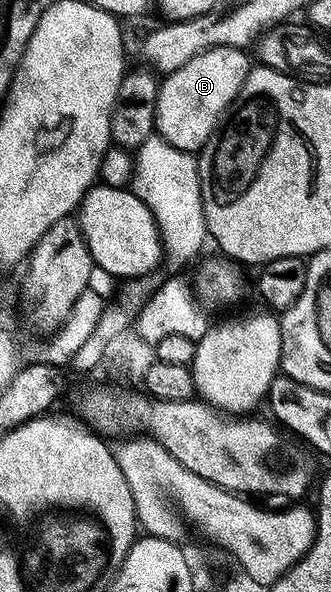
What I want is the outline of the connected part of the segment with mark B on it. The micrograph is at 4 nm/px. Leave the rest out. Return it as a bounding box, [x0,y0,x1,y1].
[156,47,250,152]

